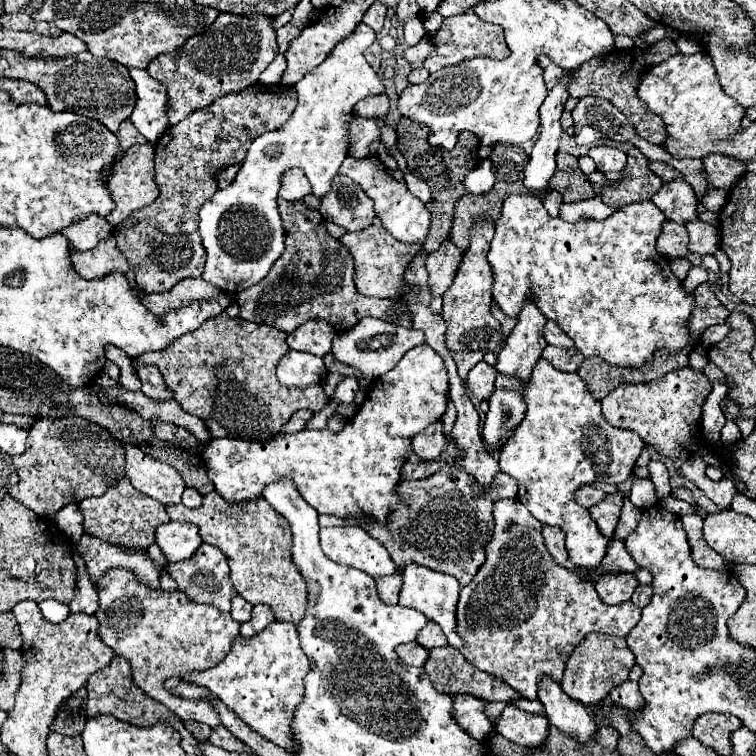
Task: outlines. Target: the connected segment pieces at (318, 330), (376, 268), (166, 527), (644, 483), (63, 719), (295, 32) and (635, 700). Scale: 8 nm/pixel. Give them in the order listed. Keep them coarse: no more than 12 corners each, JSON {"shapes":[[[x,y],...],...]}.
{"shapes":[[[308,320],[288,334],[288,346],[324,356],[334,338],[326,320]],[[370,226],[340,238],[356,260],[364,296],[402,296],[420,250]],[[168,522],[156,544],[168,562],[190,558],[202,544],[198,526]],[[632,478],[630,502],[650,506],[654,488],[650,478]],[[86,688],[62,708],[52,730],[76,736],[86,724]],[[287,23],[276,31],[278,53],[284,54],[301,31]],[[626,680],[608,698],[626,708],[640,708],[644,702],[638,682]]]}

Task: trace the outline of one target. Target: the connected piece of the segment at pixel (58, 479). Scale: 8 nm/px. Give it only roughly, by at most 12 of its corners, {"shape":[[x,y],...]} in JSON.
{"shape":[[40,418],[10,496],[42,518],[124,478],[124,448],[86,418]]}

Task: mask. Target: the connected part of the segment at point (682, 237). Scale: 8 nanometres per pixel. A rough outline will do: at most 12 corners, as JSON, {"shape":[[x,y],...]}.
{"shape":[[666,220],[656,250],[666,258],[688,254],[688,230]]}

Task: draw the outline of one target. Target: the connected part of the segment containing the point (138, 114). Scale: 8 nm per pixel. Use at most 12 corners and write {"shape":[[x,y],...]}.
{"shape":[[130,69],[131,121],[151,143],[169,128],[168,92],[146,69]]}

